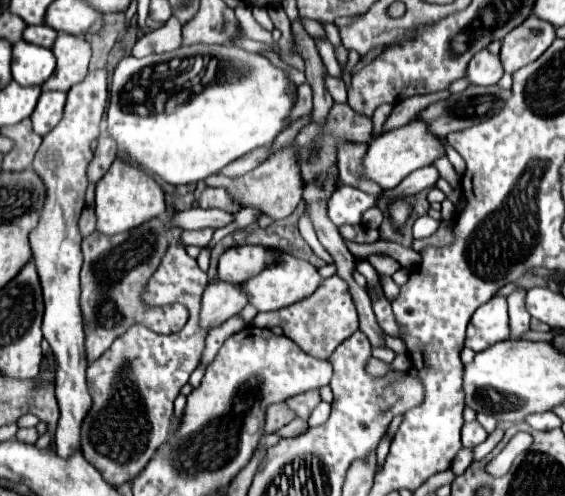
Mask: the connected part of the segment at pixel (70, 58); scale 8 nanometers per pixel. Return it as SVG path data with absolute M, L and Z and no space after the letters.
M58 34L52 48L56 56L54 74L42 84L42 90L60 90L68 92L74 84L80 84L88 72L90 62L90 44L82 36Z

